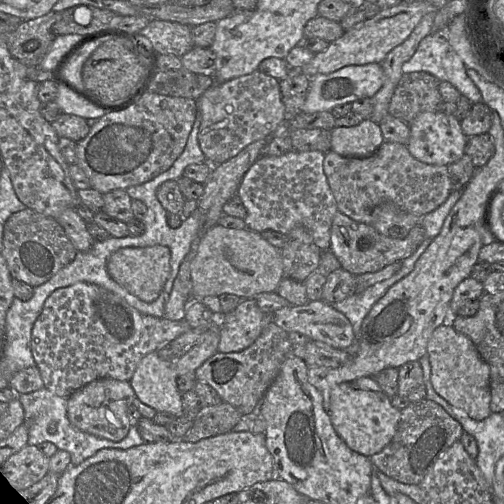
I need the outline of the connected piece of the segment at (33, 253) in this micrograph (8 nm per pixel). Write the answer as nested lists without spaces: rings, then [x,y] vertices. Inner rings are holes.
[[[29,208],[14,213],[6,221],[3,246],[2,255],[12,278],[33,289],[49,281],[62,268],[69,265],[77,255],[76,248],[57,220]]]

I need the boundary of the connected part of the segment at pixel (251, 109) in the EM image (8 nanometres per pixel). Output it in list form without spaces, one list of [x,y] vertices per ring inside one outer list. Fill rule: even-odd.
[[[259,70],[223,83],[215,83],[196,101],[201,115],[199,145],[207,162],[219,165],[235,157],[249,144],[271,139],[274,130],[285,121],[279,80]]]

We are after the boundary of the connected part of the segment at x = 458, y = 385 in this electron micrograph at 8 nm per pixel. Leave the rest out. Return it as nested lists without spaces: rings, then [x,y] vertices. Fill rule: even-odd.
[[[442,324],[433,331],[428,341],[427,355],[431,365],[430,380],[437,394],[476,421],[482,421],[492,413],[490,367],[467,336],[449,324]]]

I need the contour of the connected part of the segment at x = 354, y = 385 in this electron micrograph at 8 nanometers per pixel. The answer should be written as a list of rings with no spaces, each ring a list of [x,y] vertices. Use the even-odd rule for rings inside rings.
[[[361,377],[338,384],[331,390],[328,415],[334,430],[347,446],[371,458],[394,437],[401,411],[392,405],[373,377]]]

